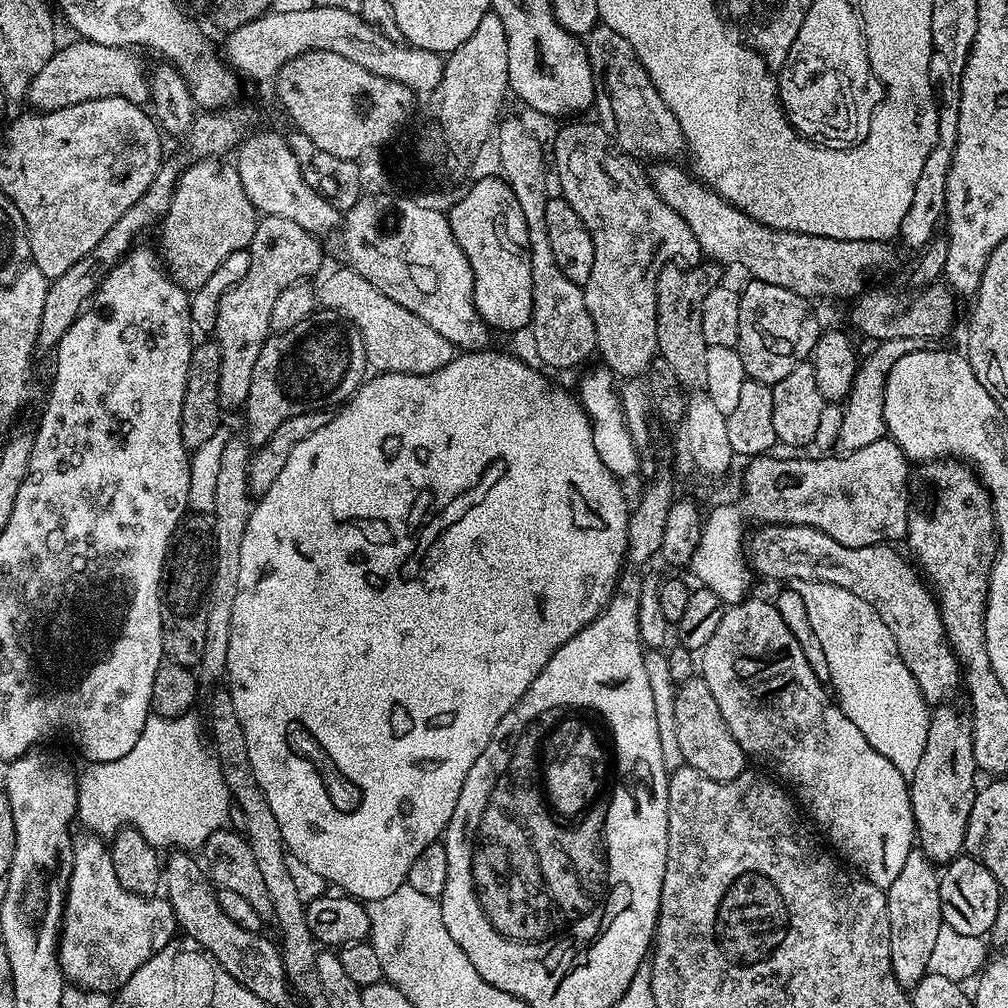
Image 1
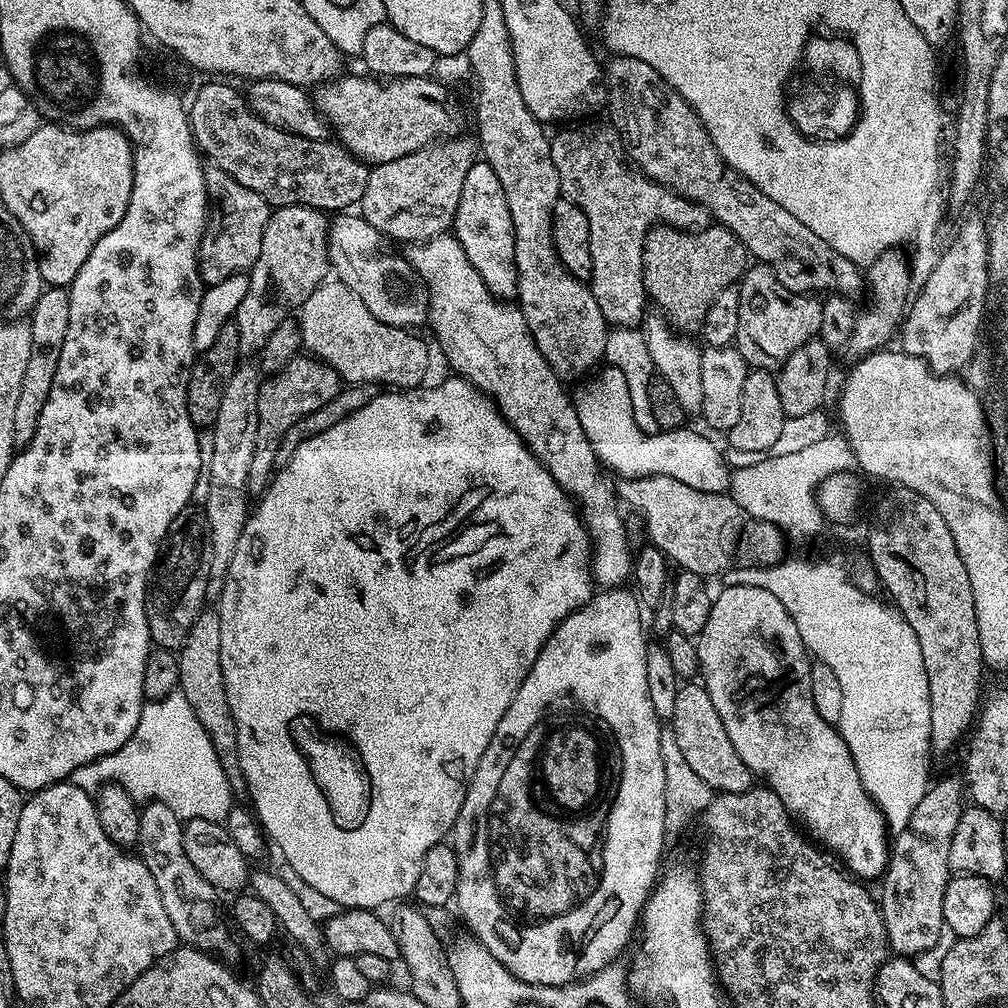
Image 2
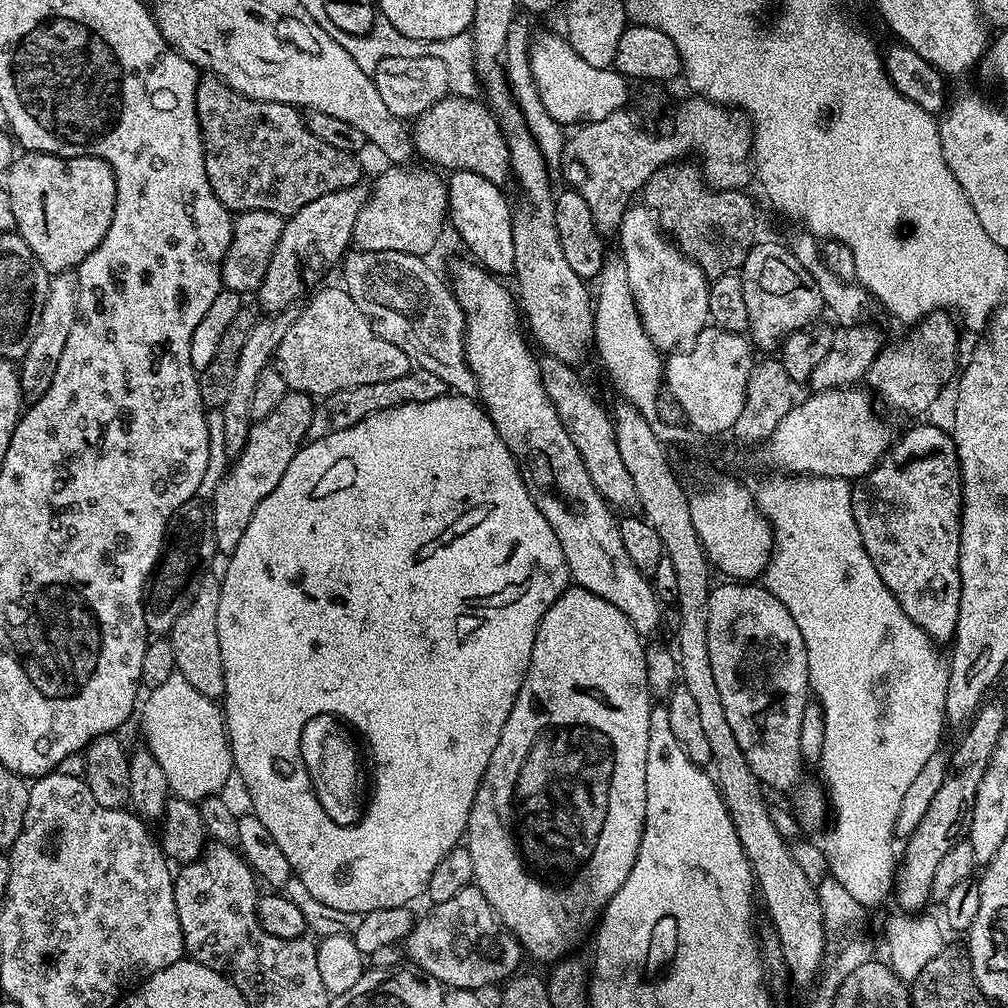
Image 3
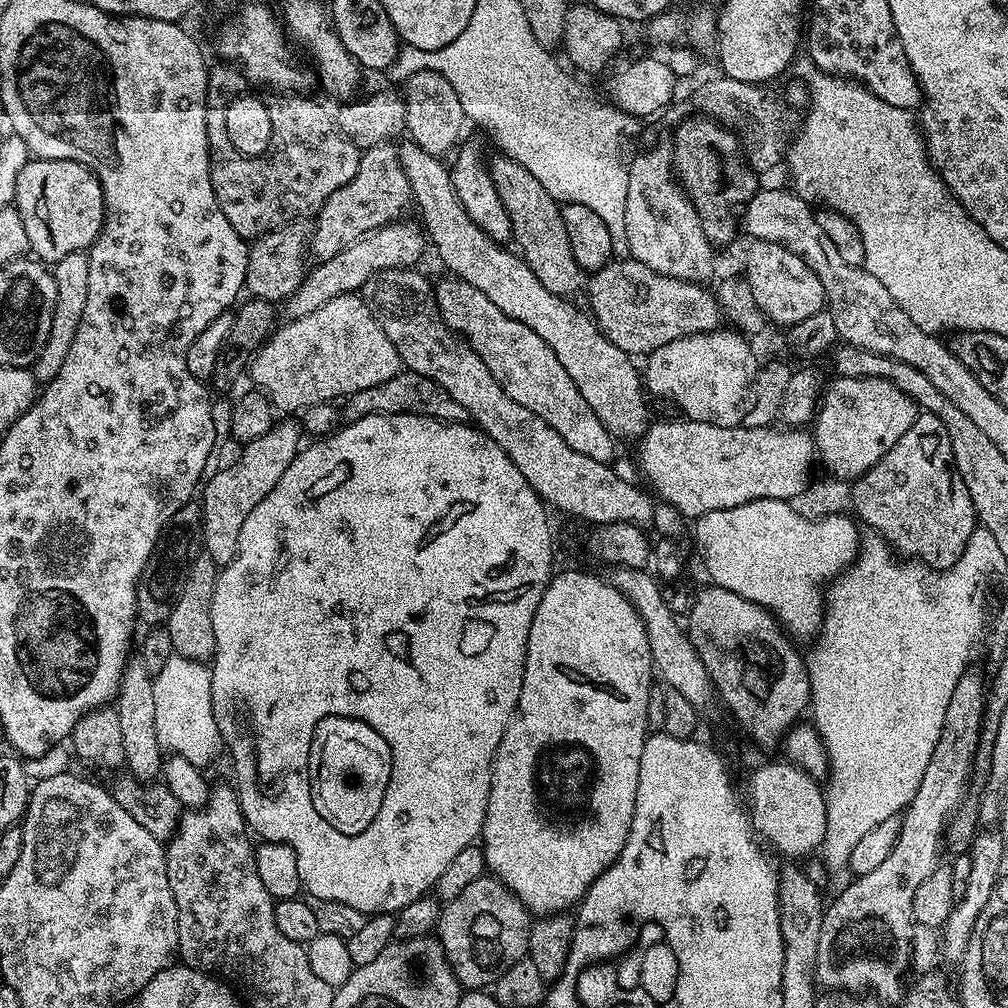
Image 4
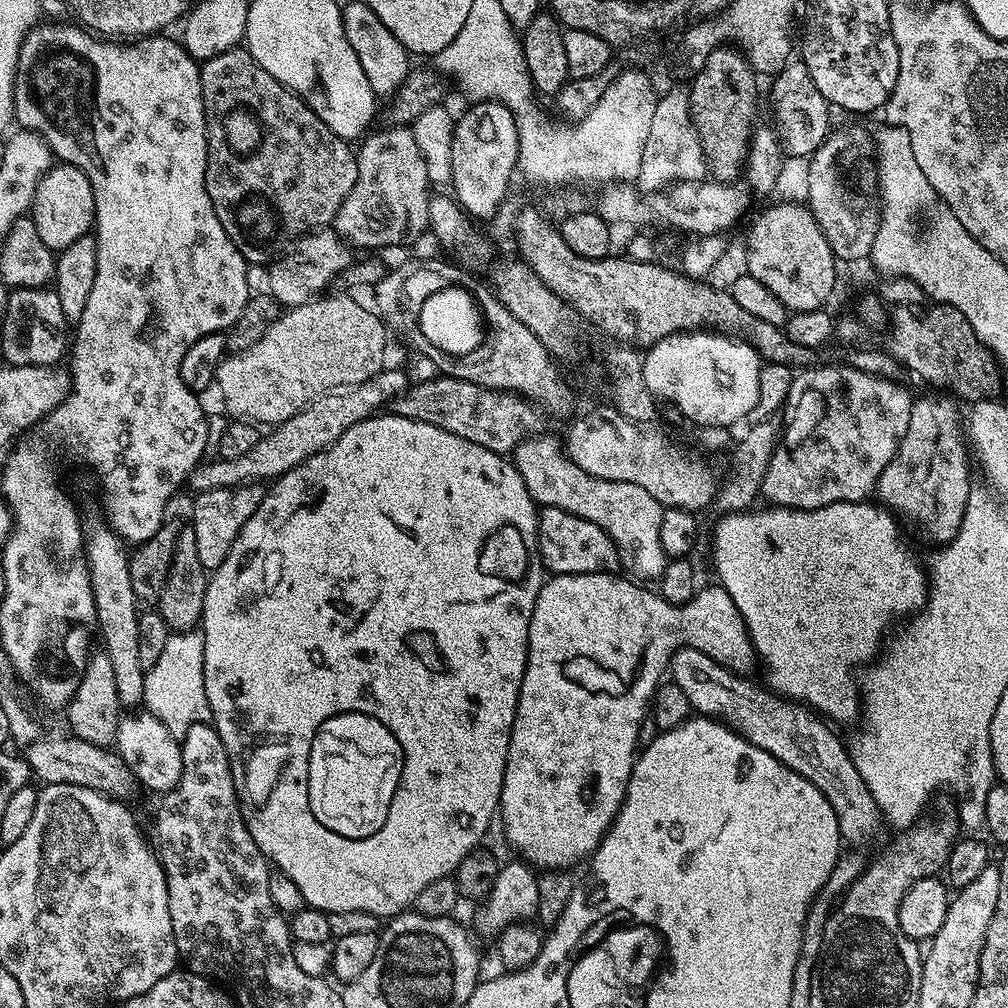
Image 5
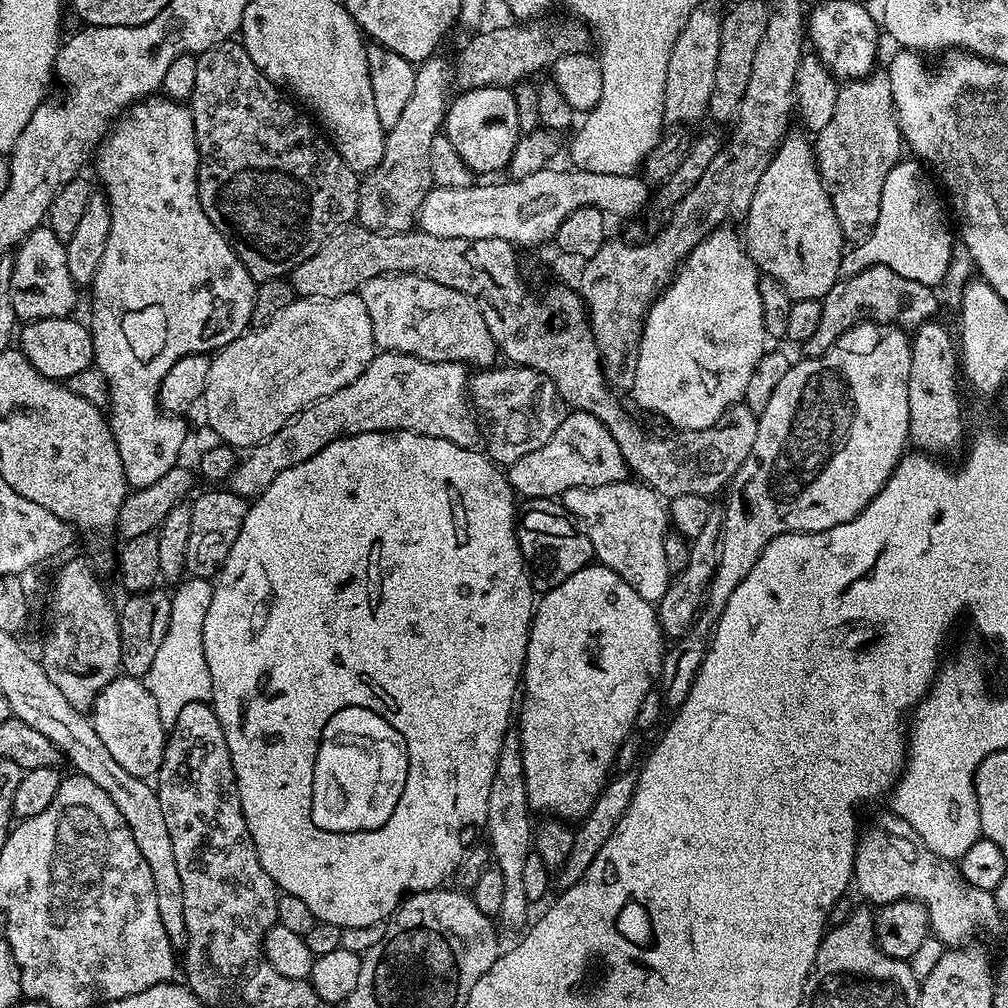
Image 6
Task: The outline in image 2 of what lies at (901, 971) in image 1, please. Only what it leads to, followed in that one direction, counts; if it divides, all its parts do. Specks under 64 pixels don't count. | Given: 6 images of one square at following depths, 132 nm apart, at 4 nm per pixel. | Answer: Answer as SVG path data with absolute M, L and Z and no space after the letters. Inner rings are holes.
M959 775L948 776L929 787L928 792L918 802L914 814L910 814L910 822L906 822L906 830L895 833L888 853L888 866L882 877L884 889L878 892L880 916L886 926L888 947L897 957L915 958L924 951L930 950L938 942L939 935L946 927L942 914L942 898L946 894L946 886L950 879L950 842L954 839L954 830L958 826L958 818L962 818L966 807L966 784Z

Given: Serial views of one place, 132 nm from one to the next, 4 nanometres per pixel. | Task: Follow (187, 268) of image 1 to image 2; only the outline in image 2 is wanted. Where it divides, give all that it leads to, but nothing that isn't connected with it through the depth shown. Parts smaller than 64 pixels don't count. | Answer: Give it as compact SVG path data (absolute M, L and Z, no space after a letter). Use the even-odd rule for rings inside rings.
M212 166L205 171L204 181L210 197L210 227L200 239L200 277L205 285L217 284L239 272L247 273L262 254L262 234L273 209L254 190L246 190L242 182L234 182L230 174Z

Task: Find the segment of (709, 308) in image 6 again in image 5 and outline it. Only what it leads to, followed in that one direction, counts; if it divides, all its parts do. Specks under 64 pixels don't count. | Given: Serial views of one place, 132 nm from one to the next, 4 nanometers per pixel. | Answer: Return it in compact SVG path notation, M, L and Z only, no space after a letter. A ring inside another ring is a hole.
M697 330L662 338L643 353L644 381L653 397L673 400L676 408L700 428L728 428L743 421L758 402L758 374L762 367L755 348L743 338L733 338L715 330Z

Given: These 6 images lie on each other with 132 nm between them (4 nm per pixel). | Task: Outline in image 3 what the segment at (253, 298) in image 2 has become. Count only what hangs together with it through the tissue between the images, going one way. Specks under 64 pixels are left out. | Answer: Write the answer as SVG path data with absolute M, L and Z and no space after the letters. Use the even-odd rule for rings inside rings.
M361 182L337 192L322 194L322 198L314 198L310 206L302 206L302 210L285 219L282 238L278 238L266 278L258 289L265 313L285 312L293 307L297 303L295 300L307 288L315 289L321 283L319 280L331 264L339 265L343 261L352 244L354 222L360 213L360 206L368 200L369 191L369 185Z

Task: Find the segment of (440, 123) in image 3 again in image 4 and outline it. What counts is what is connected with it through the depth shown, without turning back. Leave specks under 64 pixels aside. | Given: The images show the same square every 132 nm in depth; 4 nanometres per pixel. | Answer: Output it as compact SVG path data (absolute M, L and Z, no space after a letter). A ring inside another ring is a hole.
M497 155L487 161L488 173L494 182L494 190L498 190L498 198L502 198L502 206L506 206L506 214L510 214L512 240L517 244L519 255L528 268L534 270L534 278L538 278L550 294L575 297L575 292L584 284L586 273L578 266L570 250L570 238L566 238L566 226L560 213L561 205L525 166L508 155Z

